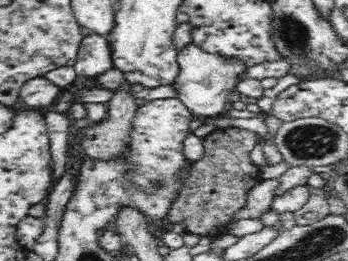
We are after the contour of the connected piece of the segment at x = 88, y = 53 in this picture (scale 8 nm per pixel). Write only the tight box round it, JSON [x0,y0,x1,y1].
[74,33,112,77]

